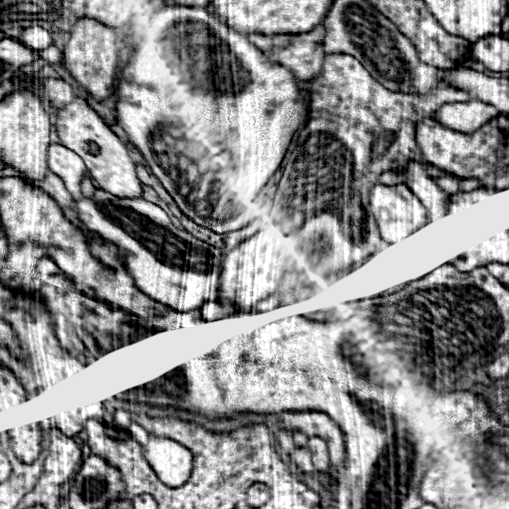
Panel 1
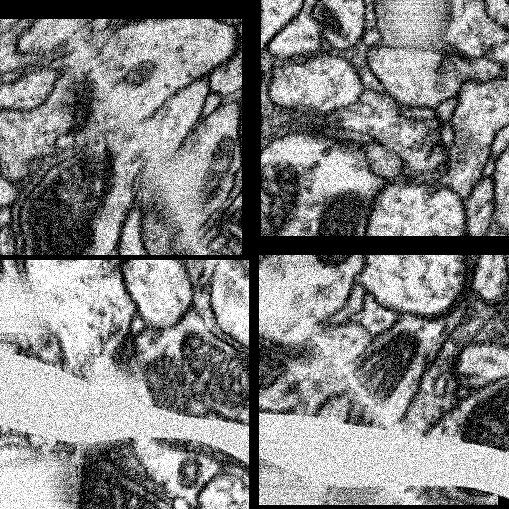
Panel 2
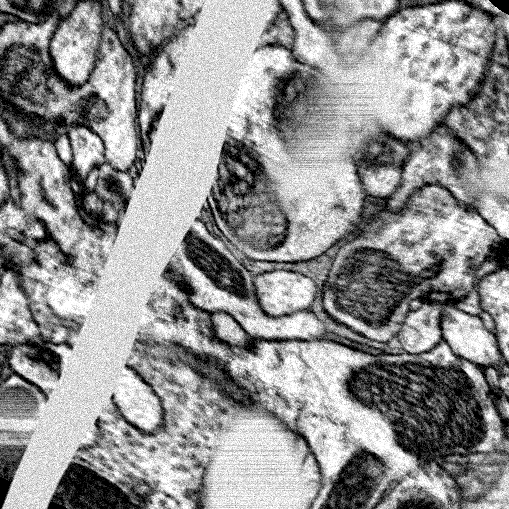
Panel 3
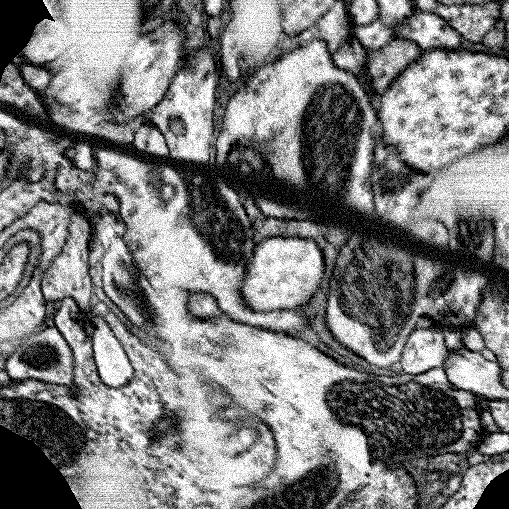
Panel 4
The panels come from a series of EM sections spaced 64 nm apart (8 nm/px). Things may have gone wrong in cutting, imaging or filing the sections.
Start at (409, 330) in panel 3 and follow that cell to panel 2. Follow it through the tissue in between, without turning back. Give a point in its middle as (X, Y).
(228, 505)

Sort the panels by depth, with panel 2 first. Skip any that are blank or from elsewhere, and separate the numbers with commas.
2, 1, 4, 3

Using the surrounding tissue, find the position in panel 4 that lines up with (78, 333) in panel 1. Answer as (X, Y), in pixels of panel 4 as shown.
(103, 264)

